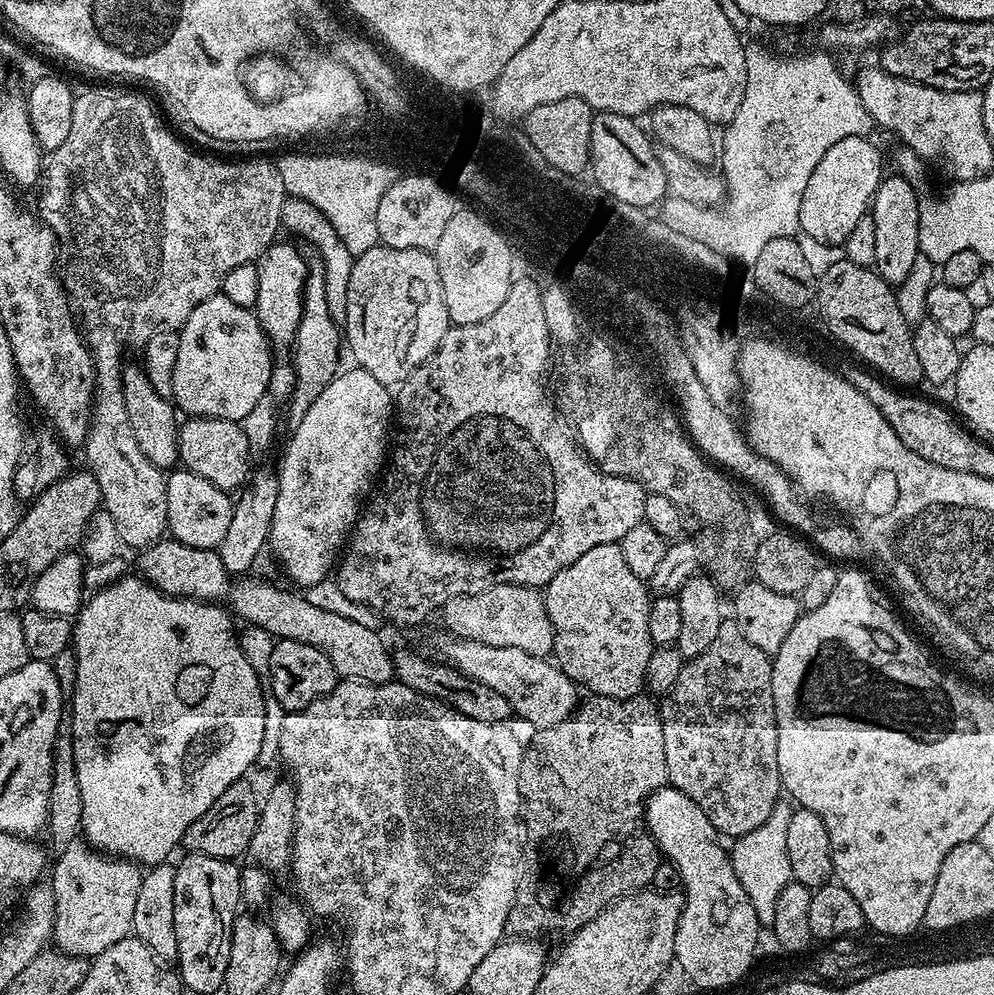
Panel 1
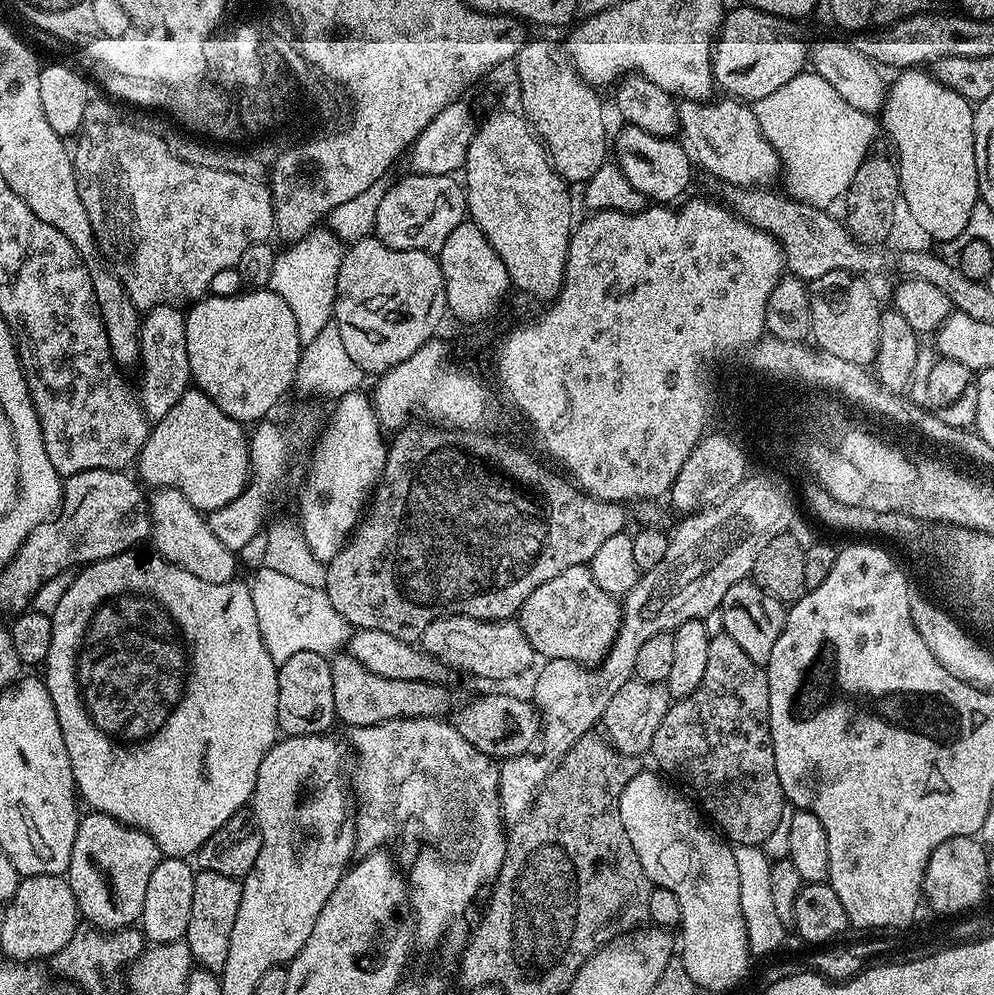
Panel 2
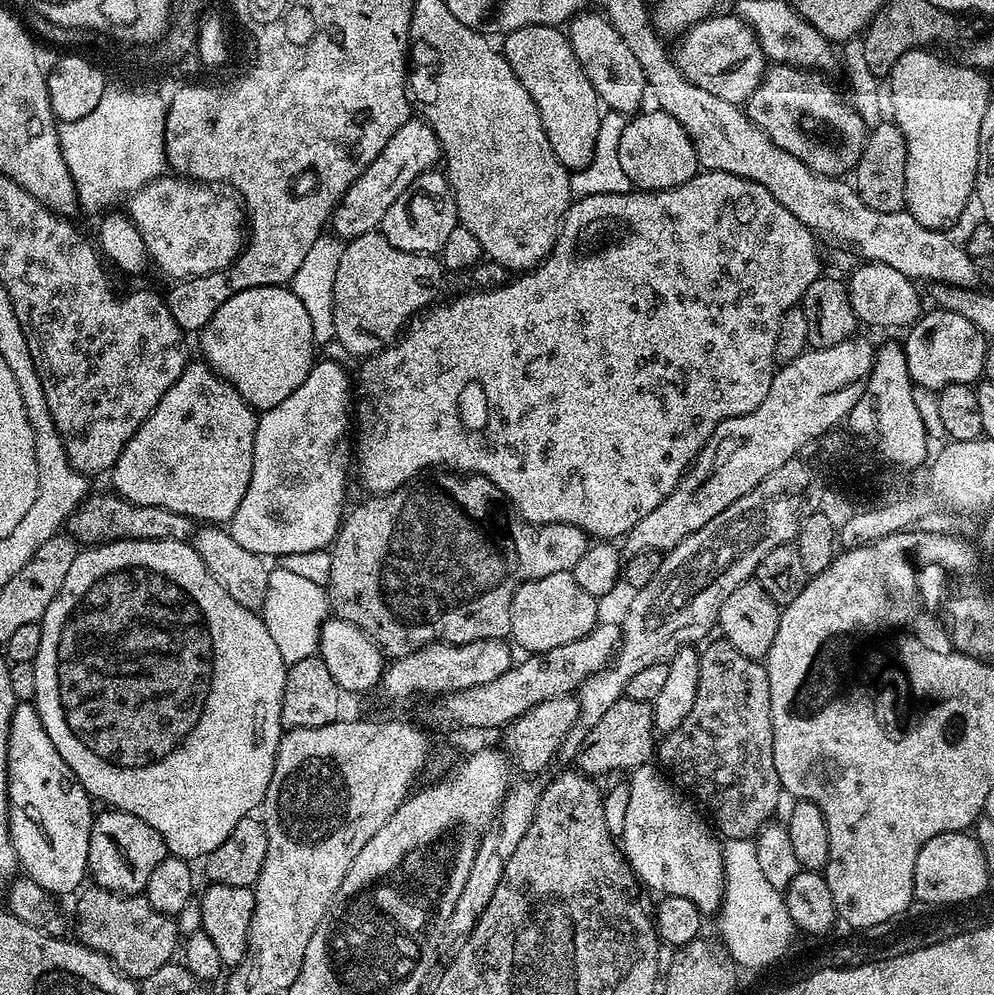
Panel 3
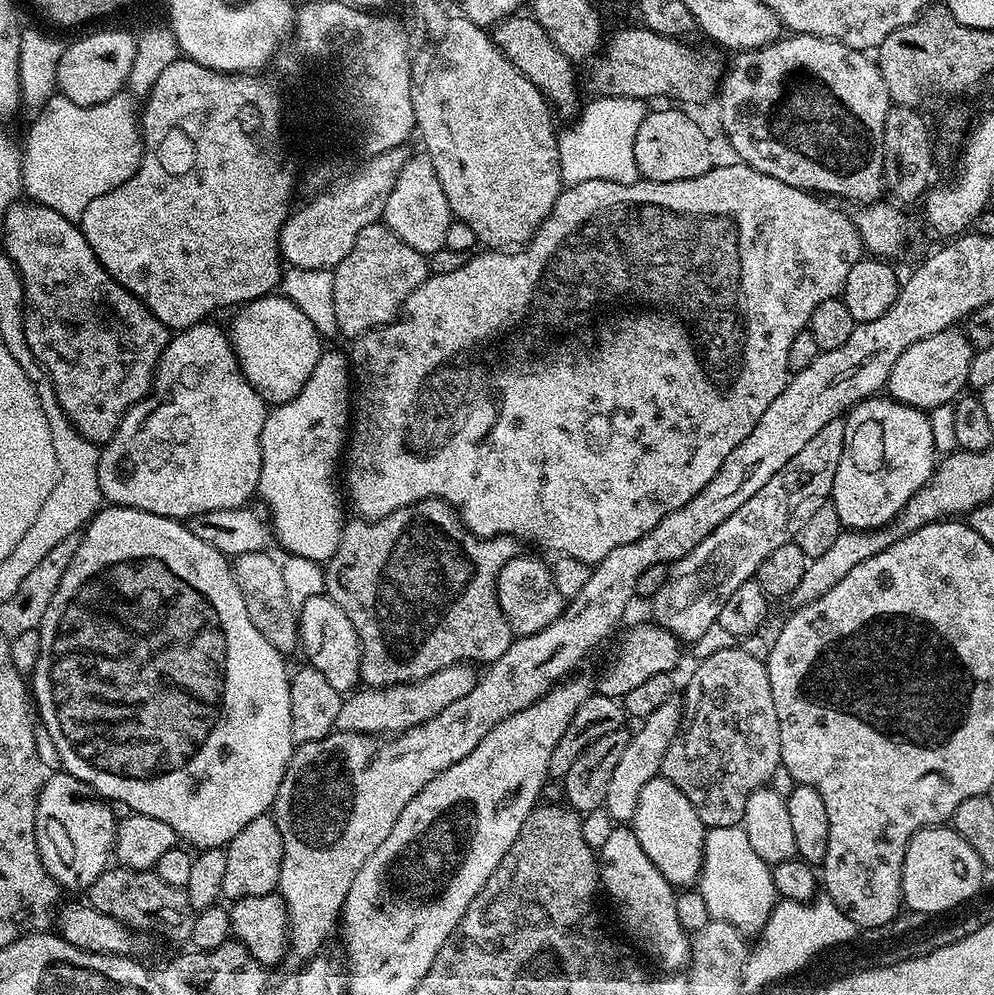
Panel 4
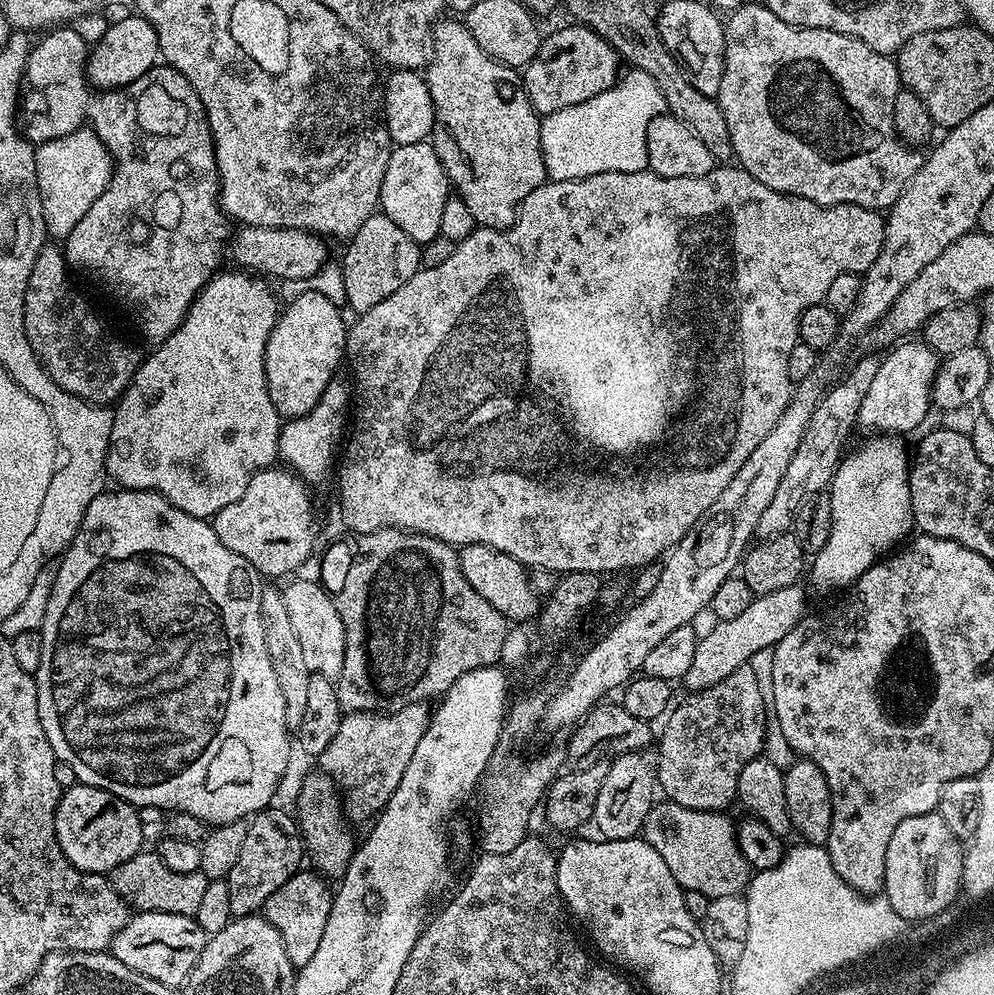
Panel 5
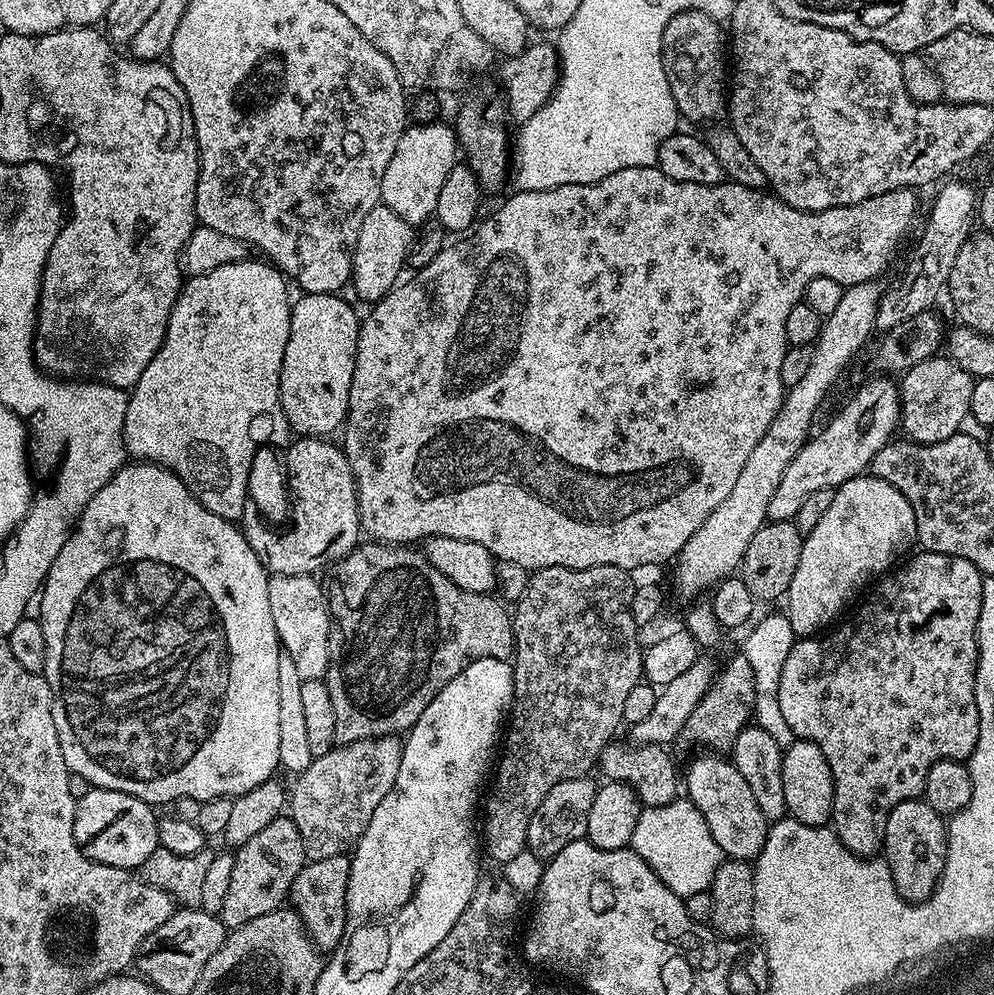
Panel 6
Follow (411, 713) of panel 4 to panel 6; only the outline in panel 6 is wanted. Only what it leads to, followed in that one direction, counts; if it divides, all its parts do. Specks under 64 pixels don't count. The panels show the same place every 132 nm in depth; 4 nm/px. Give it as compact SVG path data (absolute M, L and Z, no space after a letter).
M376 736L373 740L341 744L326 754L313 758L310 766L306 766L306 770L295 777L296 785L290 788L290 799L286 808L294 826L298 826L298 834L302 834L302 846L308 860L343 856L355 845L370 822L370 814L378 810L378 802L382 802L386 794L390 794L394 778L398 778L403 749L400 736Z

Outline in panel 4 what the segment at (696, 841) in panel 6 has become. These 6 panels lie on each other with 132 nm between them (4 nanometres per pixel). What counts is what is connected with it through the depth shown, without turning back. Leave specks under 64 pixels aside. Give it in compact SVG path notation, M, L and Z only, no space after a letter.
M743 827L709 828L705 834L704 859L700 864L698 890L713 920L730 922L745 937L755 937L766 926L778 903L772 868L750 846Z

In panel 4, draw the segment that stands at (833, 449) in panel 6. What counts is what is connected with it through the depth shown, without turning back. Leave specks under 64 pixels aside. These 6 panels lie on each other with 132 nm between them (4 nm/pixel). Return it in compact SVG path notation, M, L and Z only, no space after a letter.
M955 327L930 334L930 338L922 338L922 342L914 342L914 346L906 349L898 362L894 362L894 370L890 370L886 385L887 395L903 404L925 410L951 405L965 391L973 351L967 336Z

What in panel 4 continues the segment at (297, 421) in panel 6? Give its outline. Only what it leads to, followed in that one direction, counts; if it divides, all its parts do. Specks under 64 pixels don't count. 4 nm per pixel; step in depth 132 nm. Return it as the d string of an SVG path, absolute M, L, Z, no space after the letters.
M269 294L252 300L243 305L236 314L232 320L232 328L230 327L230 339L246 382L254 386L256 393L264 399L265 405L275 406L290 402L290 398L294 398L300 393L302 386L306 386L310 374L314 374L314 366L318 366L322 337L318 330L314 330L314 322L310 322L310 318L306 318L306 314L302 314L302 310L298 310L298 306L294 306L294 302L287 300L282 294Z

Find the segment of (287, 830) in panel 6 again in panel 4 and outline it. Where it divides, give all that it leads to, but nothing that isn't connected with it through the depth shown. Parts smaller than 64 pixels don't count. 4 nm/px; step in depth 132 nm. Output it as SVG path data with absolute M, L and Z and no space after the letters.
M265 814L246 822L238 834L224 848L226 862L222 874L222 890L229 901L250 898L251 896L265 896L276 892L280 883L280 870L282 866L282 834L278 834L278 826L271 815Z

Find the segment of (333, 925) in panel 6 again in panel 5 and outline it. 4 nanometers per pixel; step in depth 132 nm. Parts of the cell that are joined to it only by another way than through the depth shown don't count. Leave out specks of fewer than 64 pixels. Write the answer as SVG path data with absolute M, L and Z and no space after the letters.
M315 871L295 872L290 879L282 882L282 886L278 886L278 890L274 890L274 894L270 894L270 898L266 898L262 909L264 919L274 926L274 930L278 930L278 934L282 934L286 954L297 969L306 966L306 962L310 962L310 957L317 952L326 930L326 918L330 918L334 892L323 883L327 884Z

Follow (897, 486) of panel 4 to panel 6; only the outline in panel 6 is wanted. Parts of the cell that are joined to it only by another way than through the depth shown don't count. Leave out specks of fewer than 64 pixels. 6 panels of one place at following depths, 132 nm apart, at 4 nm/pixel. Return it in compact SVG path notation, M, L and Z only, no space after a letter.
M865 474L841 484L833 491L830 507L818 521L818 526L814 526L814 530L804 536L802 558L798 558L798 570L794 570L794 578L790 578L786 615L795 635L812 638L821 630L827 629L833 623L831 620L851 602L852 595L863 584L871 585L877 578L883 577L897 563L896 556L902 555L911 544L916 543L914 510L910 502L906 502L906 498L902 498L902 494L890 486L890 482L882 482L882 478Z

